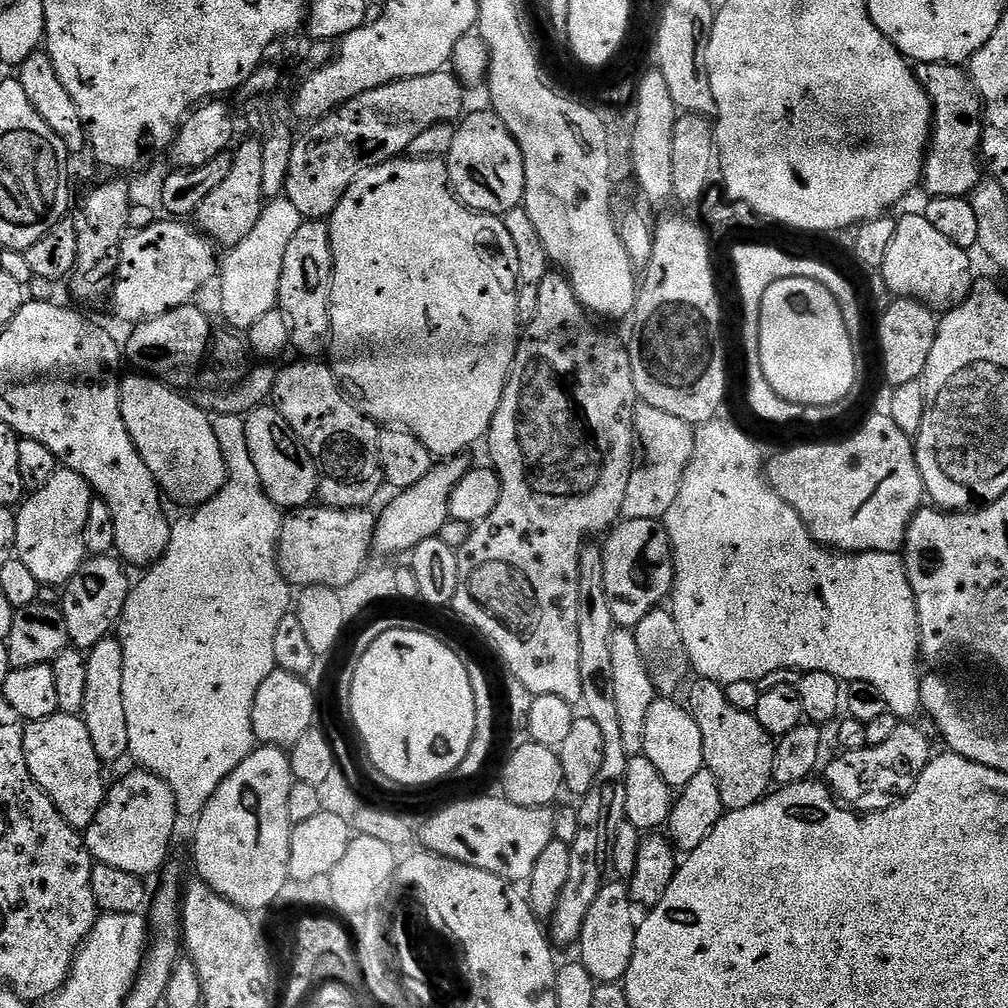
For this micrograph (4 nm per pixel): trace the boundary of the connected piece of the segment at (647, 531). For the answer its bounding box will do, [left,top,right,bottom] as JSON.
[604,520,672,629]

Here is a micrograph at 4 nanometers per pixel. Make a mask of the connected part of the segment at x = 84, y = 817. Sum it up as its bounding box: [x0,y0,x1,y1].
[24,711,106,830]

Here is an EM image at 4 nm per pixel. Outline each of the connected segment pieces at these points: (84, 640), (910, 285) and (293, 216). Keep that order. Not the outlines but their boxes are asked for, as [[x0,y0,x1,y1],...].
[[62,555,130,650],[878,214,973,310],[218,196,304,332]]

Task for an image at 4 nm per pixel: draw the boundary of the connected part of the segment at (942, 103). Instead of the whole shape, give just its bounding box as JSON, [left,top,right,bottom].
[914,63,984,198]

